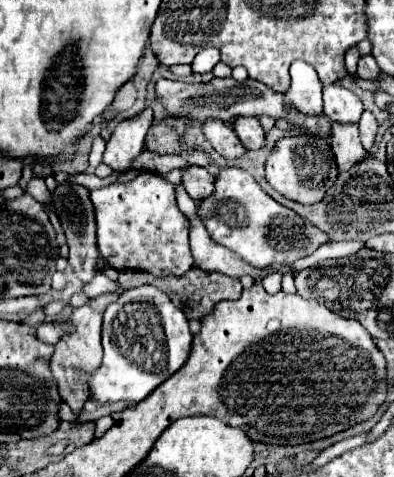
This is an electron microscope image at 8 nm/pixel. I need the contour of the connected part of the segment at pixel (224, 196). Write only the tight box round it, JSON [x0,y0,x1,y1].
[198,167,328,267]

